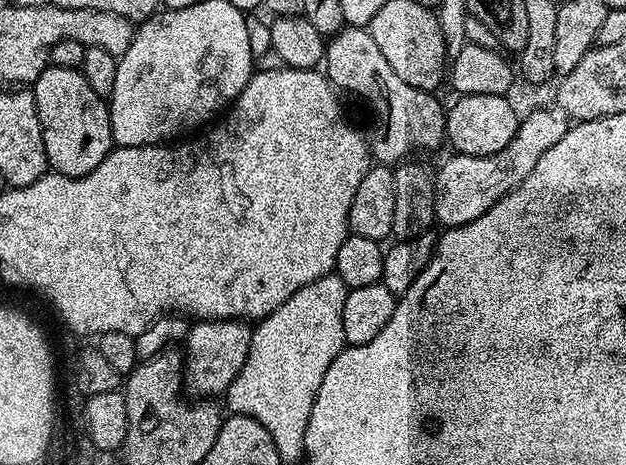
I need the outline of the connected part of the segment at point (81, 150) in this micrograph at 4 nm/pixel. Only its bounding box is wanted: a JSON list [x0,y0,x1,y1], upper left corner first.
[31,65,115,178]

